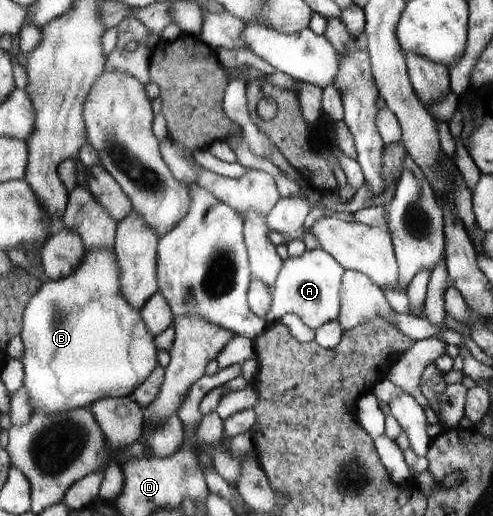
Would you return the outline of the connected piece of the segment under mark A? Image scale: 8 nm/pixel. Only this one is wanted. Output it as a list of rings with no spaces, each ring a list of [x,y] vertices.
[[[322,248],[307,249],[298,257],[285,259],[278,281],[272,289],[272,319],[279,320],[282,316],[293,313],[313,330],[327,321],[338,319],[343,297],[344,273],[346,270],[339,264],[339,261]]]

